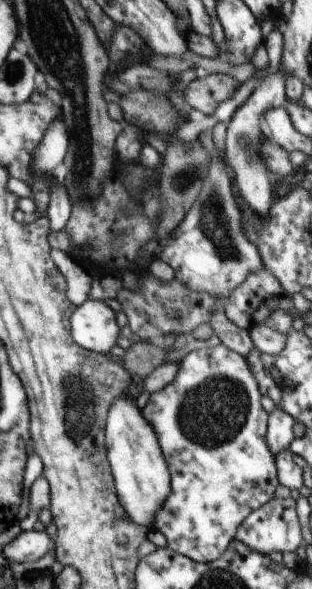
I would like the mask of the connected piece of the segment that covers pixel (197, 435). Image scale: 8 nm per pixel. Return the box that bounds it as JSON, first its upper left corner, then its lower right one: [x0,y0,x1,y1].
[142,344,280,563]

